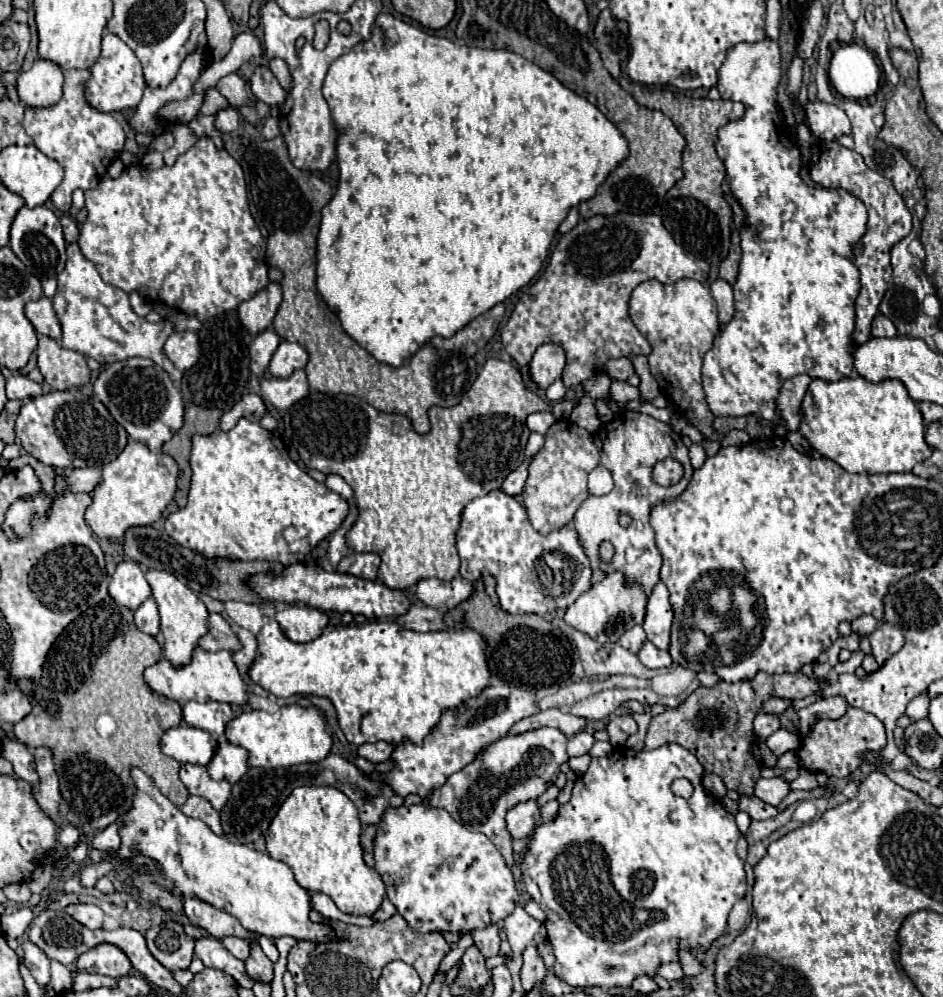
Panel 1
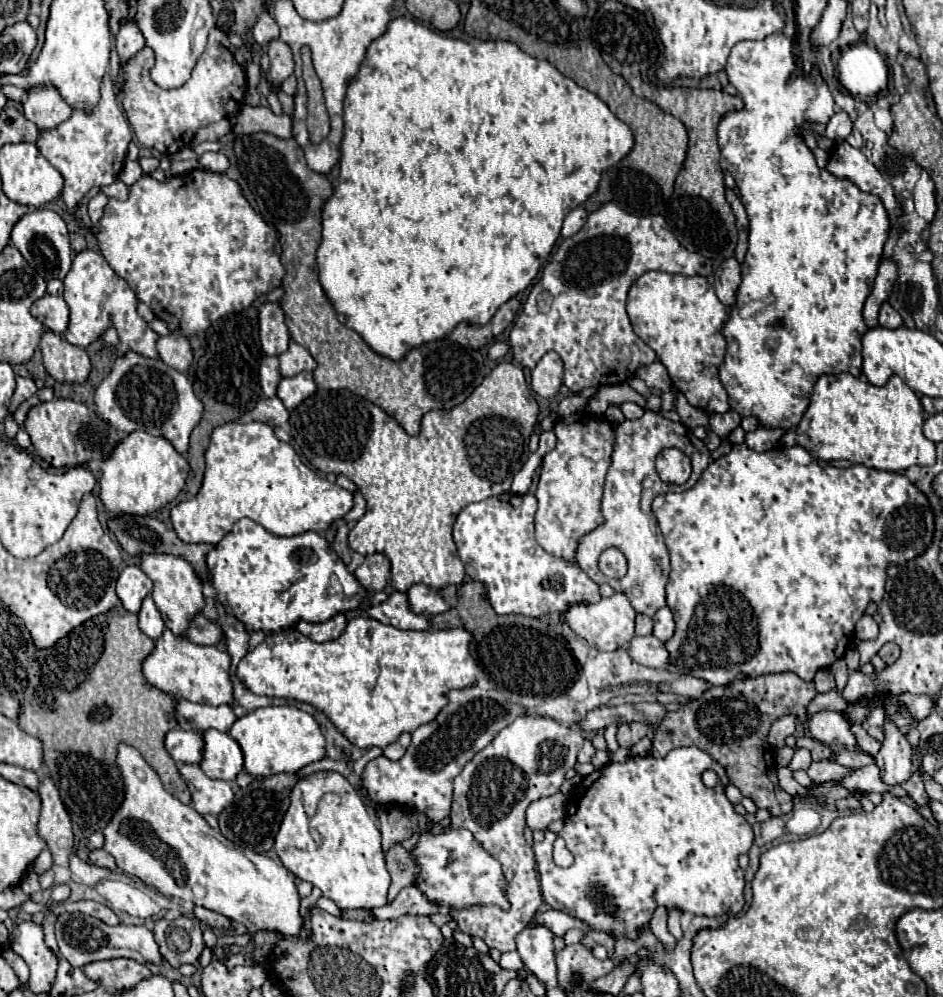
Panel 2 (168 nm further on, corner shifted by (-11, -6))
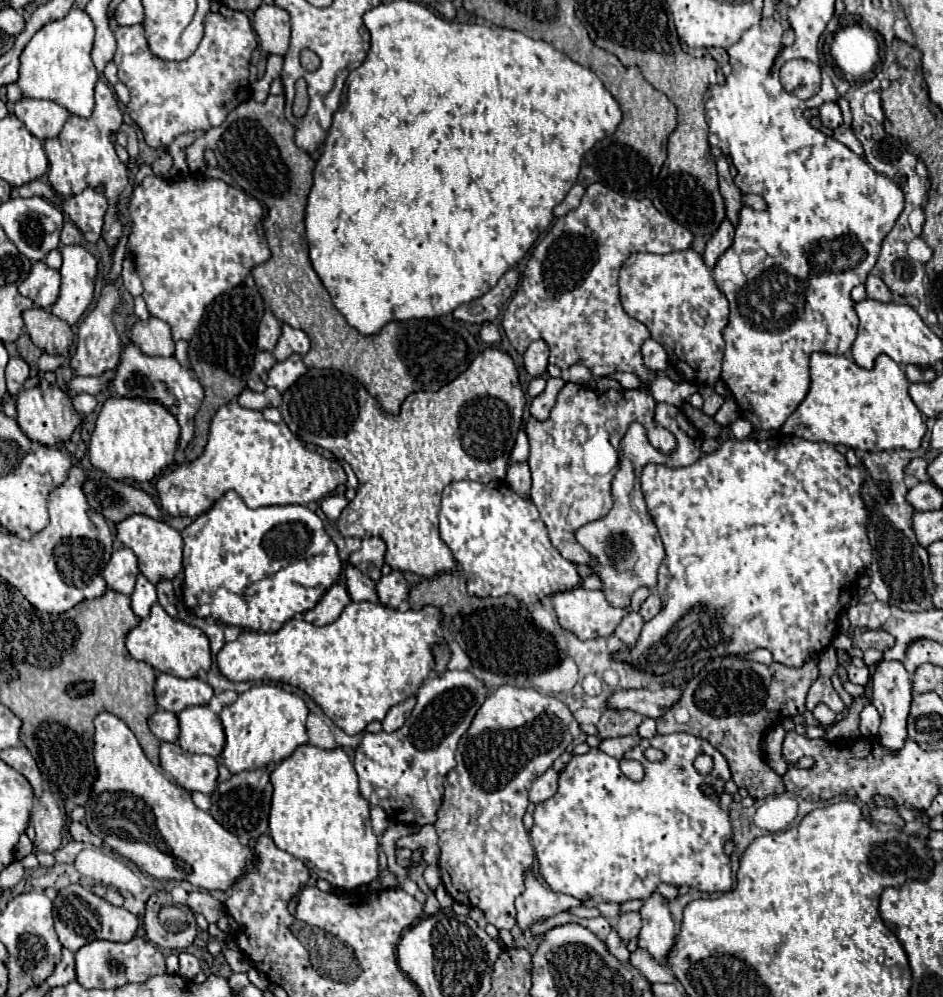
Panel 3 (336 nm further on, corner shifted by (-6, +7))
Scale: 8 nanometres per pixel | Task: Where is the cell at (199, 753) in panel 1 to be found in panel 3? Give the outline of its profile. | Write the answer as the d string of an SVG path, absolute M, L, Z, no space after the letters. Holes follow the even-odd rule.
M158 710L156 714L152 714L148 720L148 726L150 726L152 734L162 742L176 742L178 732L180 732L178 718L166 710Z

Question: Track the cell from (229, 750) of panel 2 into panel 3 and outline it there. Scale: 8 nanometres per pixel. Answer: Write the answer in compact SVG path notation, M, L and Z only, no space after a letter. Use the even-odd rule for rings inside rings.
M207 705L190 706L178 714L178 744L186 752L208 754L218 758L224 748L224 730L219 714L214 714Z

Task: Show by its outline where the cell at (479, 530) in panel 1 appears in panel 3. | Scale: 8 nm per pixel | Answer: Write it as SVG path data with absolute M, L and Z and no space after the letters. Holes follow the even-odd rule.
M460 480L448 484L442 492L442 504L440 504L440 538L452 550L454 560L462 566L470 596L486 598L486 596L512 594L524 604L534 604L550 594L566 592L580 584L576 566L566 558L562 558L558 550L554 550L536 506L514 494L502 480L488 484Z

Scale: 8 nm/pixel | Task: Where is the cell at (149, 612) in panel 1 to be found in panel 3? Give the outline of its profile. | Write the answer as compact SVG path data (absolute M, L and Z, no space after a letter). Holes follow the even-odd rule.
M138 574L138 580L136 580L136 588L132 592L132 610L138 618L146 618L150 614L150 606L158 602L156 598L156 586L144 576L144 574Z

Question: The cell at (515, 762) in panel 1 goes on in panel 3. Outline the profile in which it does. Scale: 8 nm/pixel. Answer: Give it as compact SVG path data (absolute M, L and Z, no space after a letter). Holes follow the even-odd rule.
M504 684L488 694L470 728L458 742L456 768L446 776L444 802L434 824L442 850L438 866L446 892L456 902L484 910L486 920L496 928L510 930L516 924L514 900L524 890L524 872L534 864L534 848L522 824L528 806L528 788L552 766L566 746L578 738L578 734L580 726L564 702L550 694L540 694L534 688Z

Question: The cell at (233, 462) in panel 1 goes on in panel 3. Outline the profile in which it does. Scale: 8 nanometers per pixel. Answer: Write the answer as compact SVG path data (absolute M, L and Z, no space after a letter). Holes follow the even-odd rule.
M230 402L224 404L212 418L204 452L196 460L164 472L156 482L156 490L164 512L170 516L188 514L190 518L196 518L228 490L236 490L240 498L244 498L246 506L258 508L272 504L316 502L332 494L344 482L344 468L336 460L328 460L306 448L284 422L268 422L258 410Z

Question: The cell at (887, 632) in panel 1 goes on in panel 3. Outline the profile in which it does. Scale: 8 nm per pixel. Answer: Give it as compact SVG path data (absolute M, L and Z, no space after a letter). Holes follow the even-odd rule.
M866 630L860 636L854 636L854 646L860 650L876 648L880 652L886 652L894 644L896 644L896 638L886 630Z

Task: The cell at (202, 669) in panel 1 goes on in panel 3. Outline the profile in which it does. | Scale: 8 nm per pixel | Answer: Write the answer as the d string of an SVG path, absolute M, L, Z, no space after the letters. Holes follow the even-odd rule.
M154 604L148 618L140 618L138 626L134 626L126 634L126 648L134 660L142 660L150 664L158 672L168 672L178 678L192 678L198 674L198 670L210 670L212 656L210 656L210 644L206 634L200 628L188 626L182 620L170 618L162 606Z

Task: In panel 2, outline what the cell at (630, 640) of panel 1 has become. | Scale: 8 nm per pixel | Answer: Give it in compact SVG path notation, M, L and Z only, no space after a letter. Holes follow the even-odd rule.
M639 615L635 621L635 635L643 637L643 635L651 635L653 633L653 621L647 615Z

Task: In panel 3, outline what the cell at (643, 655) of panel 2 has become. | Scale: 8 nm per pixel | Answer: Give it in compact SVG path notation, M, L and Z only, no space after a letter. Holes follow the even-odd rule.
M630 610L630 612L626 614L626 618L618 624L618 628L616 628L614 636L616 636L616 638L620 638L626 646L632 646L632 644L638 640L642 626L644 626L642 616L640 616L638 612L632 612L632 610Z

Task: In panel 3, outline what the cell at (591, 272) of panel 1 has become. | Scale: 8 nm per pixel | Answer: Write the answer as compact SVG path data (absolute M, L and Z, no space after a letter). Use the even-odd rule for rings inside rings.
M590 184L582 196L580 206L570 210L570 214L558 218L552 230L534 248L522 274L520 288L510 300L502 318L502 328L510 344L516 348L518 354L524 354L530 342L540 338L550 348L550 362L560 368L584 364L592 370L594 378L614 372L634 372L642 380L642 384L648 386L656 374L644 366L640 346L644 344L644 340L650 338L650 330L624 312L616 288L618 272L624 260L634 252L668 254L676 250L686 250L692 246L692 238L694 236L686 228L682 228L672 218L660 214L648 198L624 198L608 186Z

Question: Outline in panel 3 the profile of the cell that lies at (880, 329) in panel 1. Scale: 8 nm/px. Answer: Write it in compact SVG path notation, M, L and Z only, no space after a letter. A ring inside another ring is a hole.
M870 274L866 280L866 296L880 300L880 302L892 302L892 294L888 290L888 286L882 282L882 278Z

